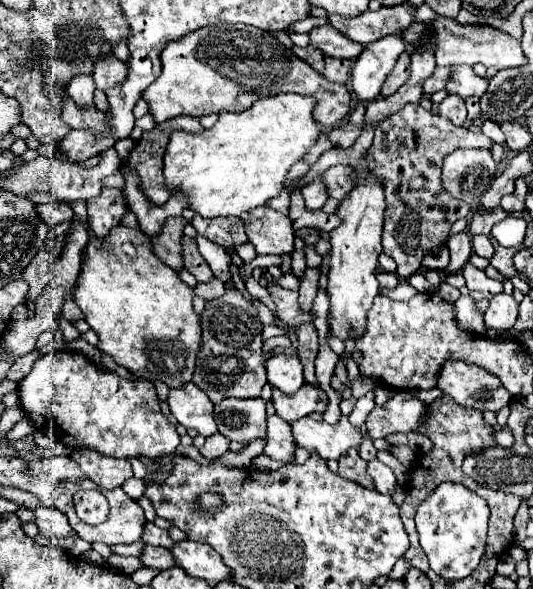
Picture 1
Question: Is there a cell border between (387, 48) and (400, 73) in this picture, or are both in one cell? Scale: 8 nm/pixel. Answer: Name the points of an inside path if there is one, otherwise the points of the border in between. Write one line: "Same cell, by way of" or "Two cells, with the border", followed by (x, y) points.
Two cells, with the border (381, 98), (381, 88), (387, 76), (395, 67), (399, 56), (403, 52), (409, 51)

